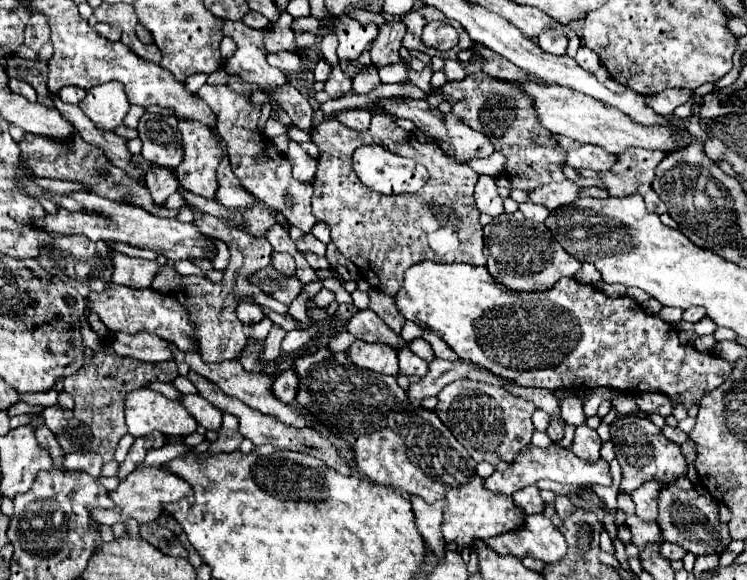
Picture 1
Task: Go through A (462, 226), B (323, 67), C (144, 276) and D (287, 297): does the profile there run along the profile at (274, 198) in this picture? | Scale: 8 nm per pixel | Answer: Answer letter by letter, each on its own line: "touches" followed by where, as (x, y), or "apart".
A: touches (311, 202)
B: apart
C: apart
D: apart

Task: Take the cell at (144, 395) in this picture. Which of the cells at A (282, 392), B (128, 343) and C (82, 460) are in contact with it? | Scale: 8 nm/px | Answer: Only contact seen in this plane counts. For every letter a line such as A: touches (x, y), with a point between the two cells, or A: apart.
A: apart
B: apart
C: apart

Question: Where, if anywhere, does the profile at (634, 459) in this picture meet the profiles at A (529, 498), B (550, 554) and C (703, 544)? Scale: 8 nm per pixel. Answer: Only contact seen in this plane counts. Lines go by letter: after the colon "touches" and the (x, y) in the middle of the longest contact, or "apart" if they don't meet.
A: apart
B: apart
C: touches (674, 480)

